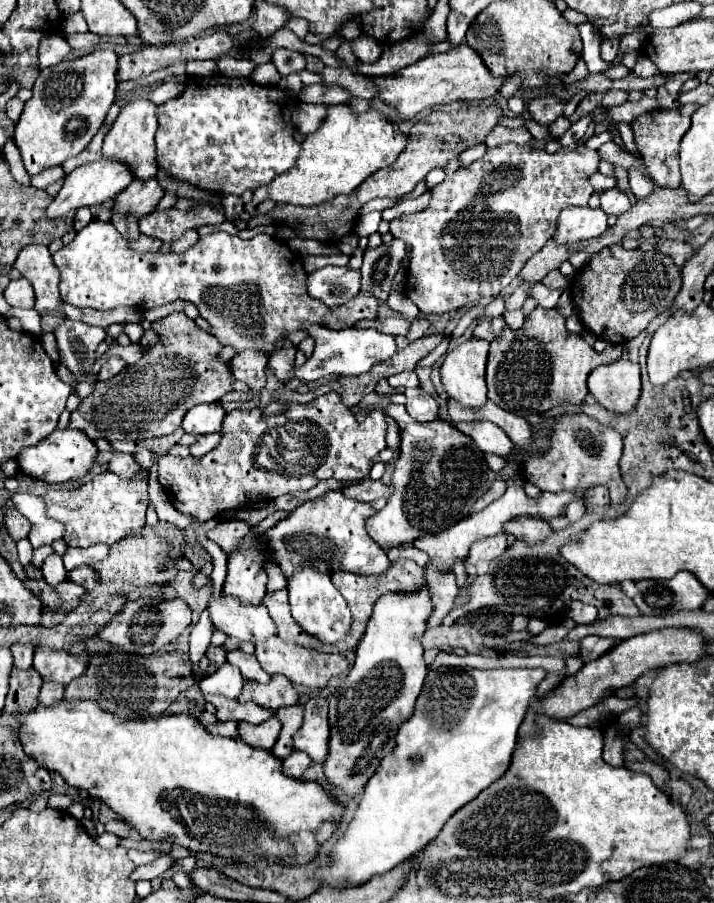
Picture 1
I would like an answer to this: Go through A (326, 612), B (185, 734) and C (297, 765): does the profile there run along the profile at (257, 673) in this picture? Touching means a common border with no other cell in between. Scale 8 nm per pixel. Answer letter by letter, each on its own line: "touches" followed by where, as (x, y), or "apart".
A: apart
B: apart
C: apart

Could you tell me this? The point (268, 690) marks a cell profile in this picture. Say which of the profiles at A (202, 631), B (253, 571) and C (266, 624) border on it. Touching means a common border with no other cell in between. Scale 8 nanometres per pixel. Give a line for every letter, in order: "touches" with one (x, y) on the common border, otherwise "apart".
A: apart
B: apart
C: apart

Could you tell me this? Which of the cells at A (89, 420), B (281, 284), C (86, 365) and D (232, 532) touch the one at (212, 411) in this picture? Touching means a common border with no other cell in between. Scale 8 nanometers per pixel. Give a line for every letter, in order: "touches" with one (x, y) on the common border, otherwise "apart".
A: touches (196, 405)
B: apart
C: apart
D: apart

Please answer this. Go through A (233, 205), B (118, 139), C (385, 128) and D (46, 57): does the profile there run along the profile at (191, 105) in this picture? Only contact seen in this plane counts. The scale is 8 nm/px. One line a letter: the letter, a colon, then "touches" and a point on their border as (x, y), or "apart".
A: touches (231, 194)
B: touches (154, 137)
C: touches (284, 171)
D: apart

